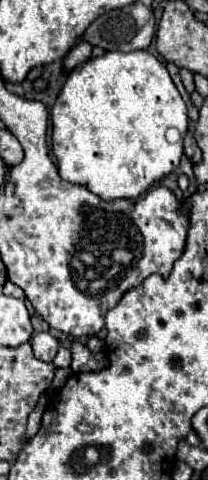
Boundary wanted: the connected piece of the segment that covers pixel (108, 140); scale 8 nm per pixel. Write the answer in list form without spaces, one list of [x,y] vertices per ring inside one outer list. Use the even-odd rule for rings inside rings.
[[[137,50],[137,52],[129,52],[129,54],[125,54],[125,52],[107,52],[99,58],[87,60],[81,68],[77,68],[69,74],[69,78],[63,84],[63,88],[61,88],[61,92],[55,100],[55,106],[51,110],[51,122],[53,122],[53,154],[57,158],[57,168],[59,168],[59,174],[61,174],[63,180],[73,182],[73,184],[85,184],[89,190],[93,190],[103,200],[139,198],[143,192],[147,192],[147,188],[151,188],[155,182],[169,176],[179,166],[181,156],[183,156],[183,136],[187,134],[187,106],[181,100],[181,94],[175,88],[167,68],[153,54],[149,54],[147,50]],[[171,128],[179,132],[179,140],[173,140],[173,142],[167,140],[167,132]]]

